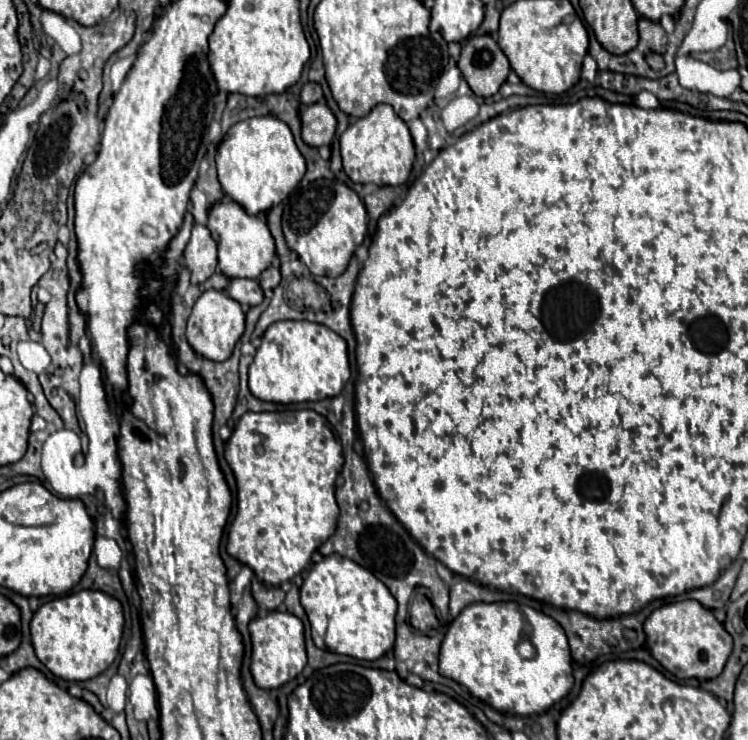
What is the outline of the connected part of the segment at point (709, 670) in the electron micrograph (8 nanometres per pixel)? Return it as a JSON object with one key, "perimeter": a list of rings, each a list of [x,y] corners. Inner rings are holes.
{"perimeter":[[[686,599],[656,609],[644,623],[646,647],[652,657],[678,679],[714,679],[722,673],[732,651],[732,639],[710,609]]]}

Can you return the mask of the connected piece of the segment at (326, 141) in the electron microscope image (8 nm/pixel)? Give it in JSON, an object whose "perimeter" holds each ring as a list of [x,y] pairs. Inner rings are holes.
{"perimeter":[[[324,101],[308,105],[300,115],[302,119],[302,141],[310,147],[330,145],[336,133],[336,117]]]}

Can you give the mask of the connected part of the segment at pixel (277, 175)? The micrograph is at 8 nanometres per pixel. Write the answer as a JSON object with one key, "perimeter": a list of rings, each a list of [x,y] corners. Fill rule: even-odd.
{"perimeter":[[[274,115],[252,117],[232,125],[218,147],[216,167],[224,195],[258,217],[286,199],[306,173],[306,161],[294,143],[292,131]]]}

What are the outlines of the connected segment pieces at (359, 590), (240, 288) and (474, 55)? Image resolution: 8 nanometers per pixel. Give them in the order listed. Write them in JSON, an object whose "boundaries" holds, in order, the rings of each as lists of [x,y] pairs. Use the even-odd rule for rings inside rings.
{"boundaries":[[[[328,555],[314,565],[300,587],[300,601],[308,615],[312,639],[318,649],[376,661],[394,647],[396,599],[380,579],[346,557]]],[[[232,279],[228,295],[234,301],[238,301],[240,305],[246,305],[246,309],[260,305],[262,297],[264,297],[258,281],[254,281],[254,279]]],[[[472,35],[460,53],[458,69],[480,97],[492,97],[510,73],[510,63],[490,35]]]]}

